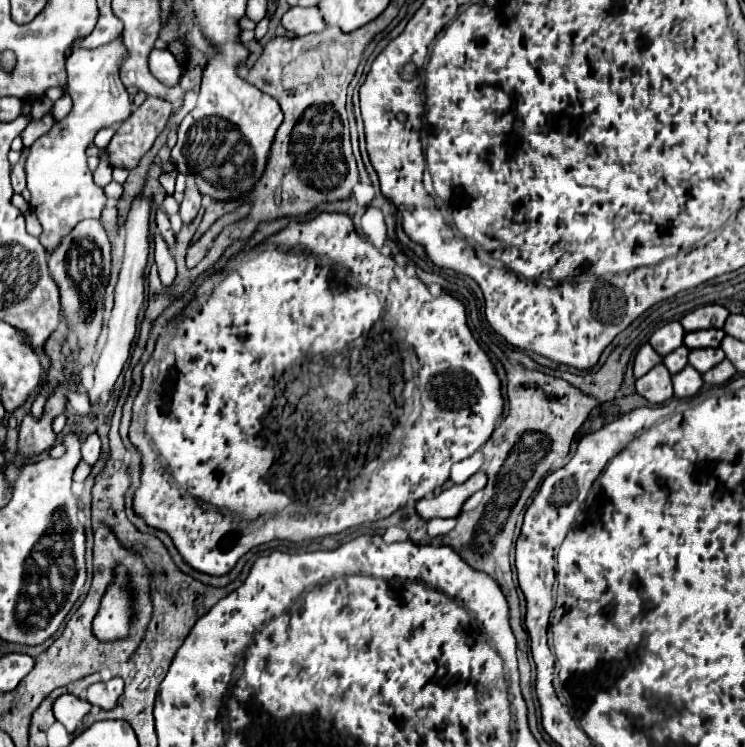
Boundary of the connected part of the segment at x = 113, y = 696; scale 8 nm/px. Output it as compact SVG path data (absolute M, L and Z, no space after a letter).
M112 678L108 682L96 682L88 686L86 700L90 704L100 706L102 710L112 710L118 704L118 698L122 696L122 688L124 688L122 678Z

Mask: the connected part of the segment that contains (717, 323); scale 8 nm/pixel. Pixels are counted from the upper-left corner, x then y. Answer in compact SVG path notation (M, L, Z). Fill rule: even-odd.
M708 304L702 308L696 308L694 312L688 312L680 324L686 332L694 330L706 330L706 328L722 328L728 318L728 310L720 304Z

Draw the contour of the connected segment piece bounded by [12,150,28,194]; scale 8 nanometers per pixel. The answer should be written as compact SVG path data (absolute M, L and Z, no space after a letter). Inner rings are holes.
M28 150L22 152L18 164L14 164L14 168L12 168L12 188L18 194L26 188L26 176L24 176L24 160L26 160L26 154L28 154Z

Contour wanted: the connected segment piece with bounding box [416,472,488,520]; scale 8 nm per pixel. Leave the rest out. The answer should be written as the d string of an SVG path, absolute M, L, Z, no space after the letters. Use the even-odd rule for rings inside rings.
M476 472L464 484L454 484L452 488L442 490L438 496L422 498L416 504L416 510L418 510L418 514L424 520L432 520L432 518L456 518L462 512L464 502L474 492L482 490L486 482L488 482L488 476L484 472Z

